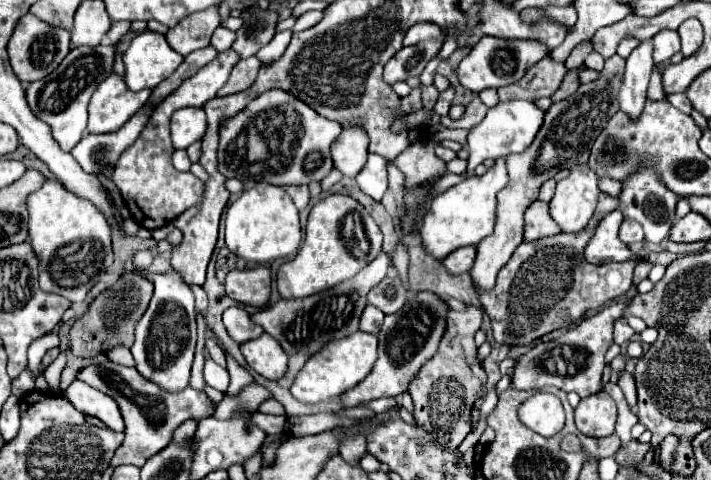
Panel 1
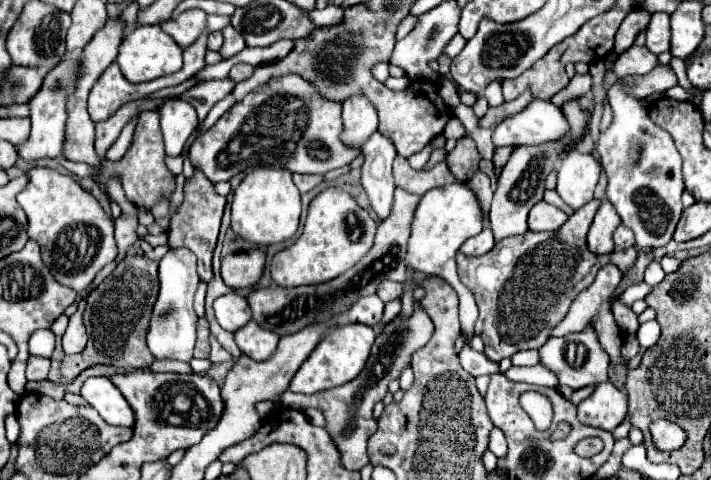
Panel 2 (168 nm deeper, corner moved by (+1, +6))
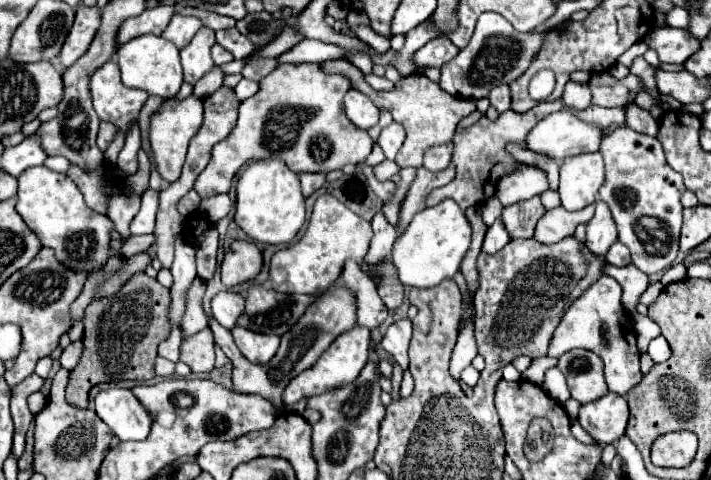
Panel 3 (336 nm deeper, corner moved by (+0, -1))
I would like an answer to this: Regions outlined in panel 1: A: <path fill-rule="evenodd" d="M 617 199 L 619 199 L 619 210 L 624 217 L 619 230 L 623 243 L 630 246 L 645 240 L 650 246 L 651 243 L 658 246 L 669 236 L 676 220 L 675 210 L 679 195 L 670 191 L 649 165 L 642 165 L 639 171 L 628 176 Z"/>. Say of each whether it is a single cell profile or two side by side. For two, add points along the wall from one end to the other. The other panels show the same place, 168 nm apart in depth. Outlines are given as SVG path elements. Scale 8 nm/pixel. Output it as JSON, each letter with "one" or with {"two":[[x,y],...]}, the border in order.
{"A":{"two":[[624,218],[627,217],[635,220],[642,228],[645,239]]}}

